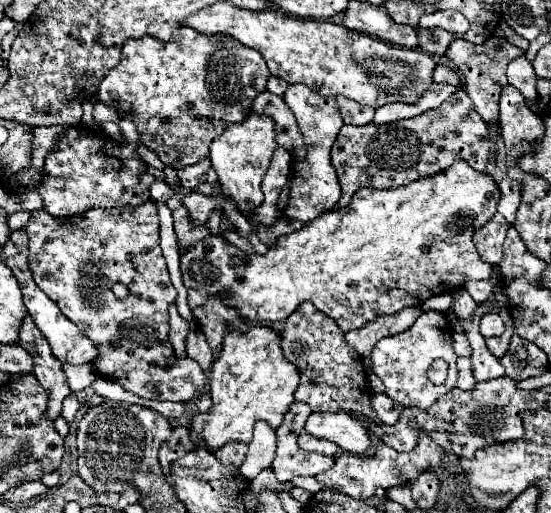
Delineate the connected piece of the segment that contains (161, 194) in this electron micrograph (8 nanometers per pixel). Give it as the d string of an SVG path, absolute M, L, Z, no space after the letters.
M157 179L153 185L149 185L149 189L151 189L151 199L153 201L167 201L167 199L171 199L173 197L173 189L165 183L165 181L161 181L161 179Z

